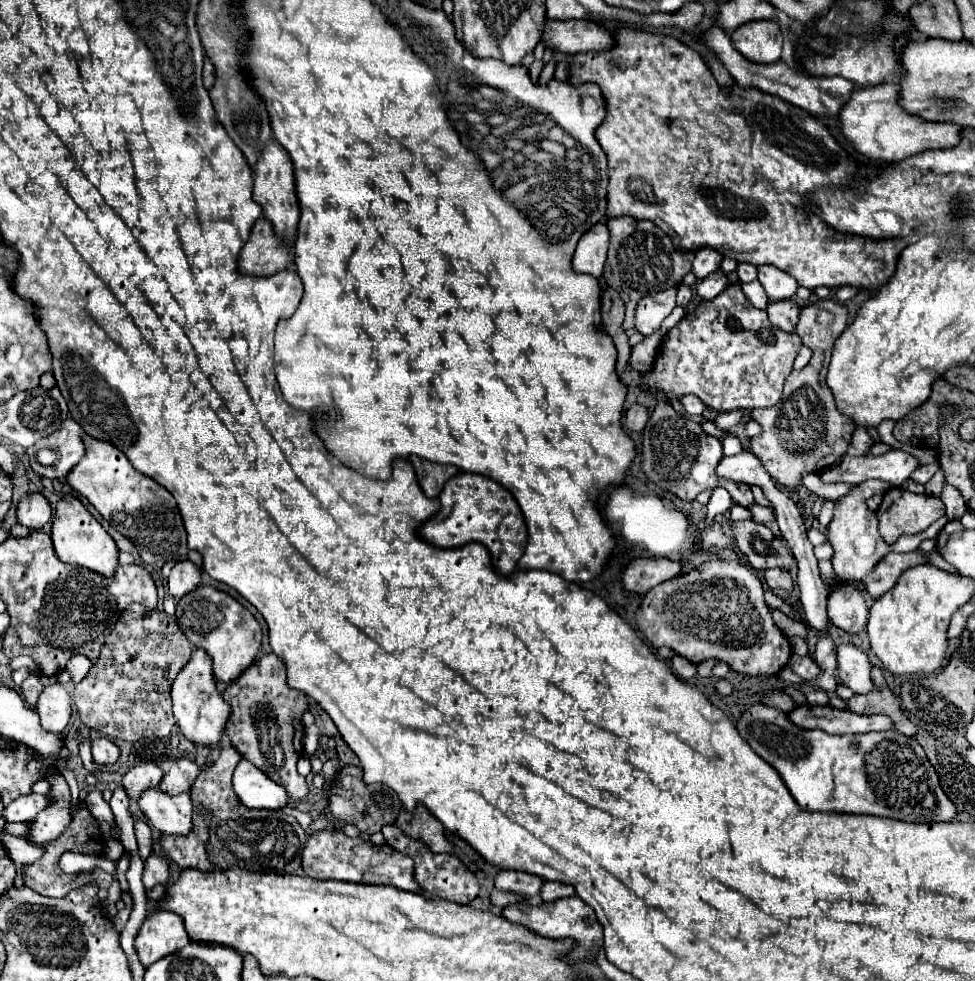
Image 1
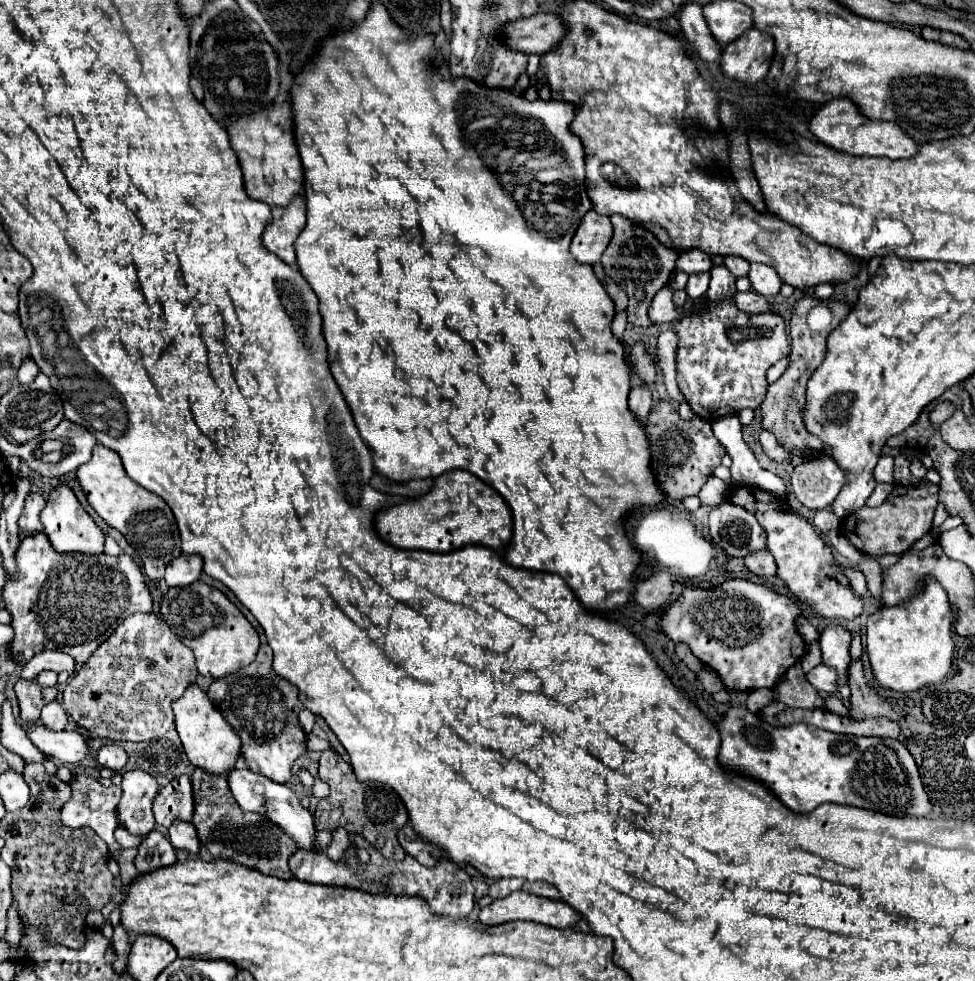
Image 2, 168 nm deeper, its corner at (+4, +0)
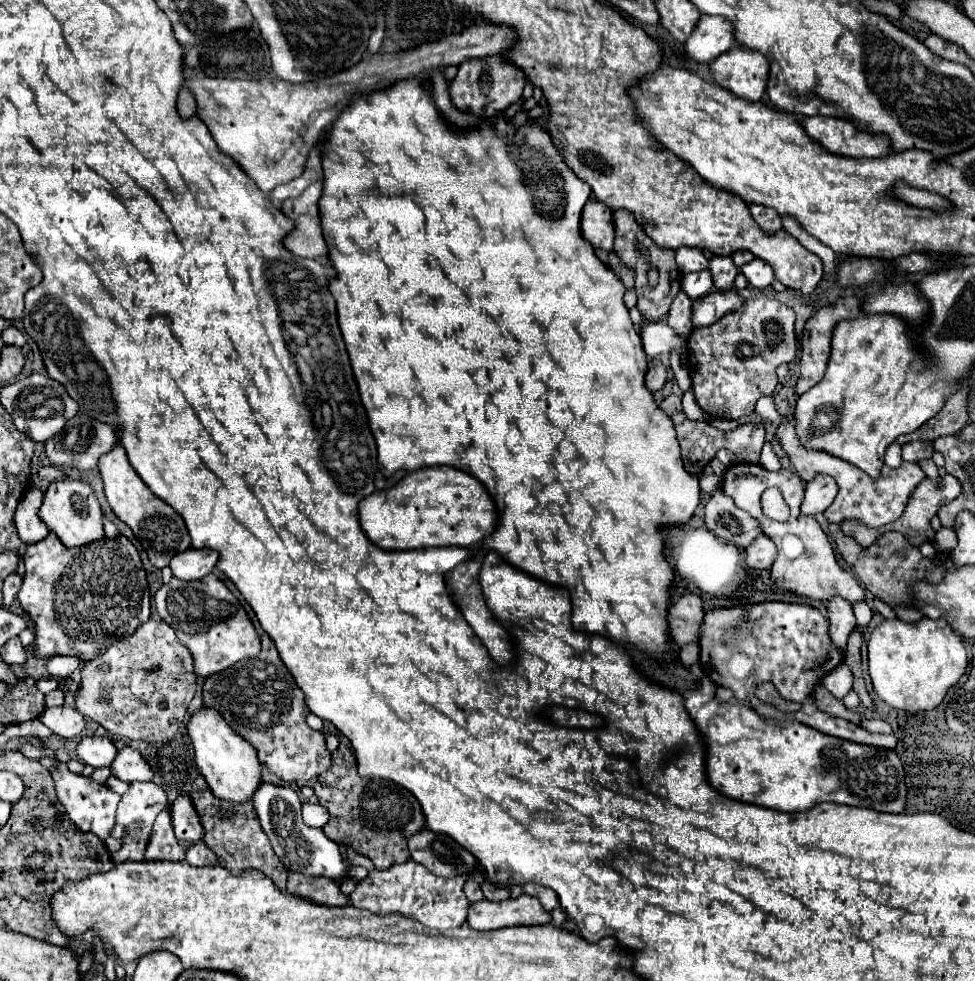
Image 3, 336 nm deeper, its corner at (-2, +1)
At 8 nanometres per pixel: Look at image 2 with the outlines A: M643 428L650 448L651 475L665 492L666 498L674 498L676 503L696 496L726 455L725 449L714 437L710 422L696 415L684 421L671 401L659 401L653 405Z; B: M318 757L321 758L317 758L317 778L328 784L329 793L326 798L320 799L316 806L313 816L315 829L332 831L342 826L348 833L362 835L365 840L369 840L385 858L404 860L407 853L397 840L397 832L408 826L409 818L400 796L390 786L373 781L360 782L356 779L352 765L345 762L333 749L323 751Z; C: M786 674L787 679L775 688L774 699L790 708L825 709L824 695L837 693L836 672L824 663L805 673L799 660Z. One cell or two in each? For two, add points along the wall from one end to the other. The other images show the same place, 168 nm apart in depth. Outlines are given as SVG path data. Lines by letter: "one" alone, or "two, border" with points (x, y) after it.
A: one
B: one
C: two, border (805, 673), (804, 676), (807, 681), (824, 694)

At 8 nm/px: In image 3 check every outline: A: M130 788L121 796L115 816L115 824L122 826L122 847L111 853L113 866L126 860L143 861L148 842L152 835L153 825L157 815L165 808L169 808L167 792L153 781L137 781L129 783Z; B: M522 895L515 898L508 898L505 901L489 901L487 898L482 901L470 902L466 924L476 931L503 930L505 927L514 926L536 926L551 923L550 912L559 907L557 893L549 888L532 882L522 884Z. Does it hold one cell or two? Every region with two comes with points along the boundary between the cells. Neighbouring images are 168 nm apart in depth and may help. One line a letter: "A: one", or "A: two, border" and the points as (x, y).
A: one
B: two, border (523, 894), (534, 897), (549, 912)

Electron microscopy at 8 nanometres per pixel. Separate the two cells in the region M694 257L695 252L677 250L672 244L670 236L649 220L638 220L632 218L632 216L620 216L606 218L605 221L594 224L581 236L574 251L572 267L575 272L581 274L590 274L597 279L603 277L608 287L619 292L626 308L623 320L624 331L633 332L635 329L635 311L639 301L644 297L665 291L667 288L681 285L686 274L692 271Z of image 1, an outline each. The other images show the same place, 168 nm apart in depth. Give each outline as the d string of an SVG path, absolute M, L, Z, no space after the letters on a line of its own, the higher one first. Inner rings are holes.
M632 216L606 218L610 229L610 244L602 277L607 286L619 292L625 305L624 331L635 329L635 311L639 301L647 296L681 285L683 278L692 271L695 252L677 250L670 236L649 220Z
M606 220L588 229L577 241L572 267L575 272L602 277L610 244L610 229Z

